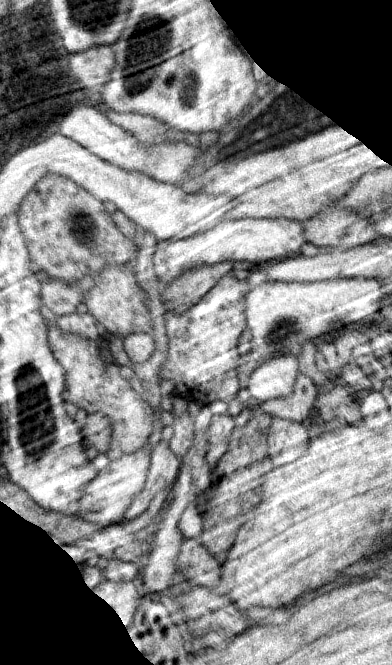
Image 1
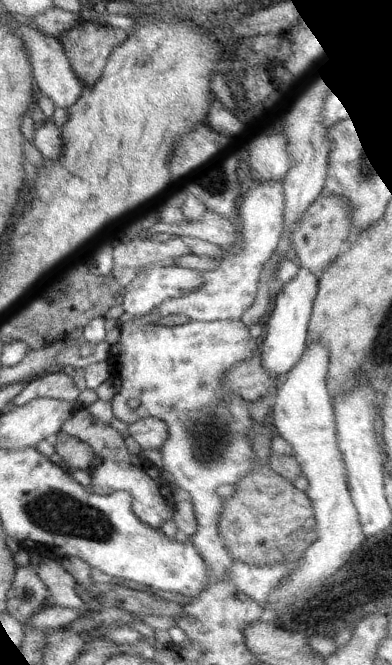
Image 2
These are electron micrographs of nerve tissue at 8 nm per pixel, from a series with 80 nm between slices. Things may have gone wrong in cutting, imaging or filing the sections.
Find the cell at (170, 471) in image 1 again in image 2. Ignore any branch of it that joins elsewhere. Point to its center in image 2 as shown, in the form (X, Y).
(58, 383)

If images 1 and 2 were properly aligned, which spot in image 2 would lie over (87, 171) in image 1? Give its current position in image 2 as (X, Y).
(331, 507)

